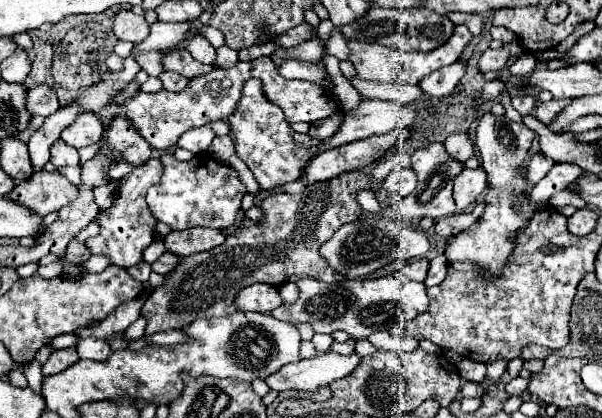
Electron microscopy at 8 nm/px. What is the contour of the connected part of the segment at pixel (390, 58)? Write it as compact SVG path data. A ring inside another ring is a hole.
M455 26L455 32L451 36L451 40L447 40L447 44L435 48L429 52L401 52L387 48L387 46L379 46L379 44L367 44L367 42L359 42L359 40L347 40L349 44L349 60L353 62L357 76L361 80L371 80L371 82L405 82L405 84L419 84L419 80L423 80L425 76L429 76L433 70L453 64L455 60L459 60L459 56L463 54L465 46L471 40L471 32L467 26Z

